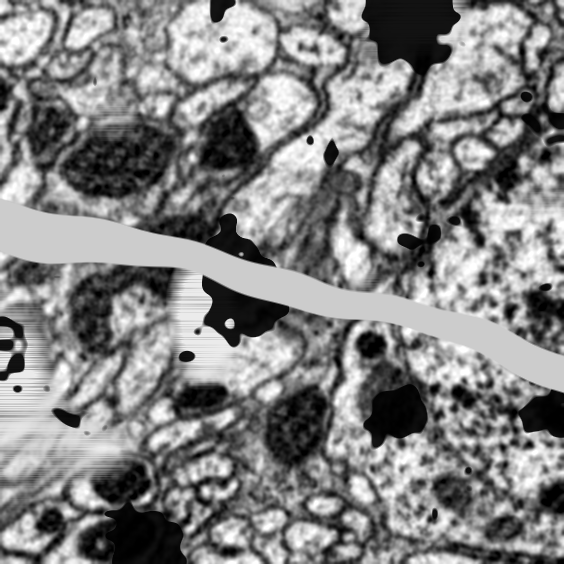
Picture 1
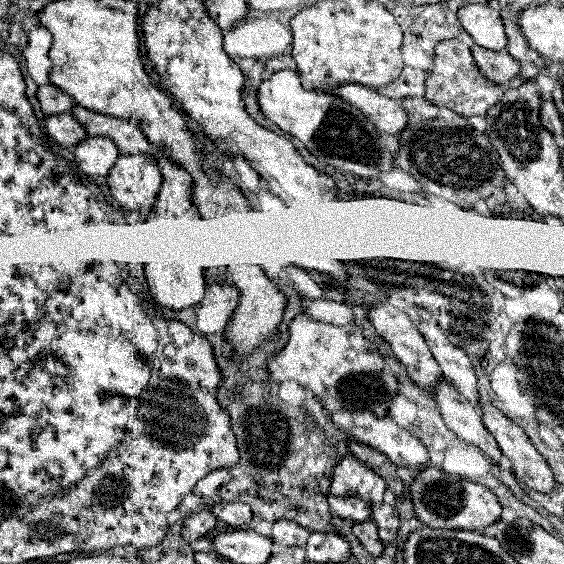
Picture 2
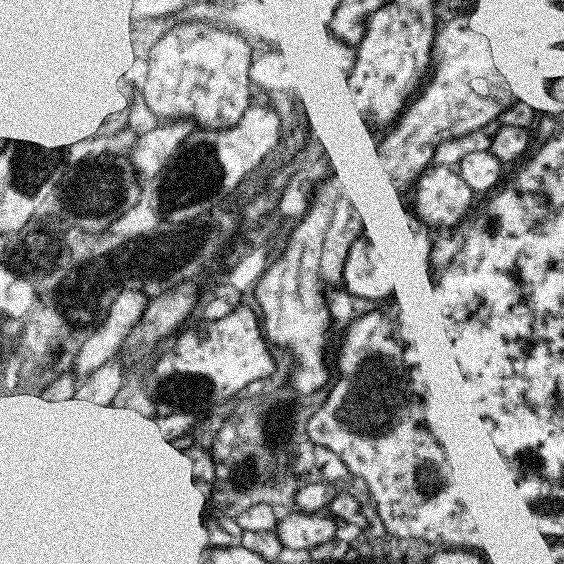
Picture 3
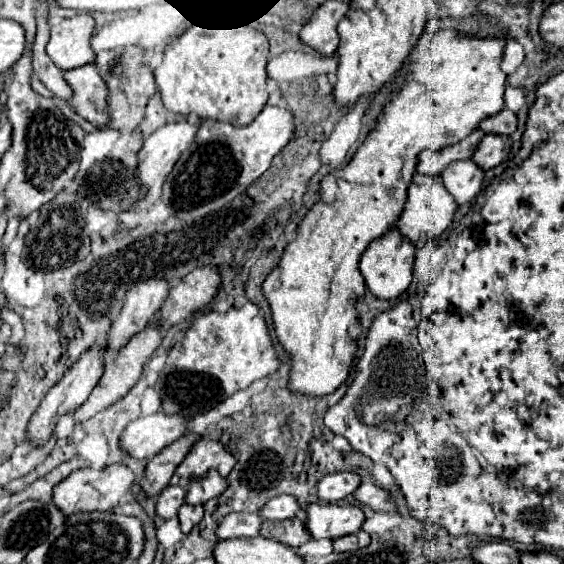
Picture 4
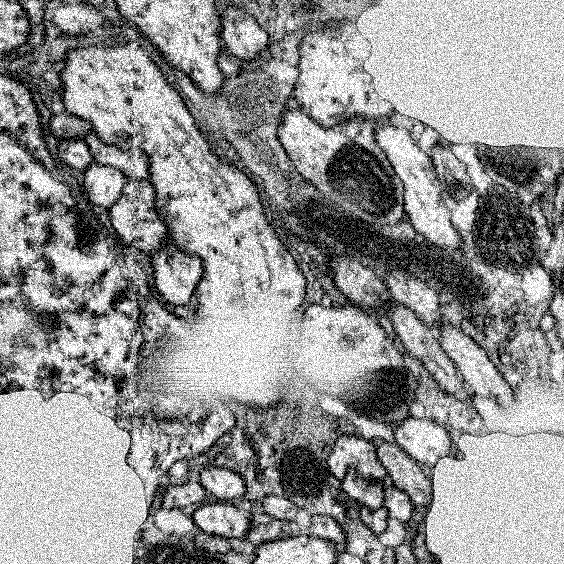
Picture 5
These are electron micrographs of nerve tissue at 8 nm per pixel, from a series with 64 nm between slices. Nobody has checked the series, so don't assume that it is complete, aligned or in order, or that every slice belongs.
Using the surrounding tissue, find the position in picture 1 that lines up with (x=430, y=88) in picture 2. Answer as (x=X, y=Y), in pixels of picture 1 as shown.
(x=137, y=90)

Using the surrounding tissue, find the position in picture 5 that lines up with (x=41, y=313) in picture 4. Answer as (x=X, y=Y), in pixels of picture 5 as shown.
(x=522, y=313)

